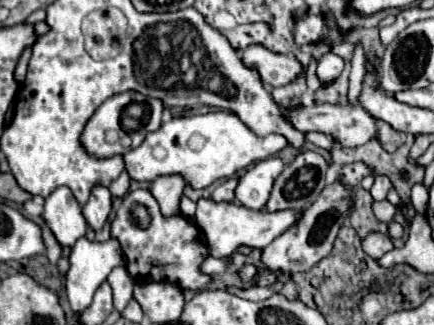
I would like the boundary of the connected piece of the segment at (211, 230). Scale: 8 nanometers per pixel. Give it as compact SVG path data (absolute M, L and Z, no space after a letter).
M199 200L197 202L197 224L207 236L209 254L213 258L225 258L233 254L239 246L253 246L253 248L265 248L269 242L273 242L277 236L281 236L289 226L295 226L301 220L301 210L283 210L283 212L255 212L245 210L233 204L217 204L213 200Z

